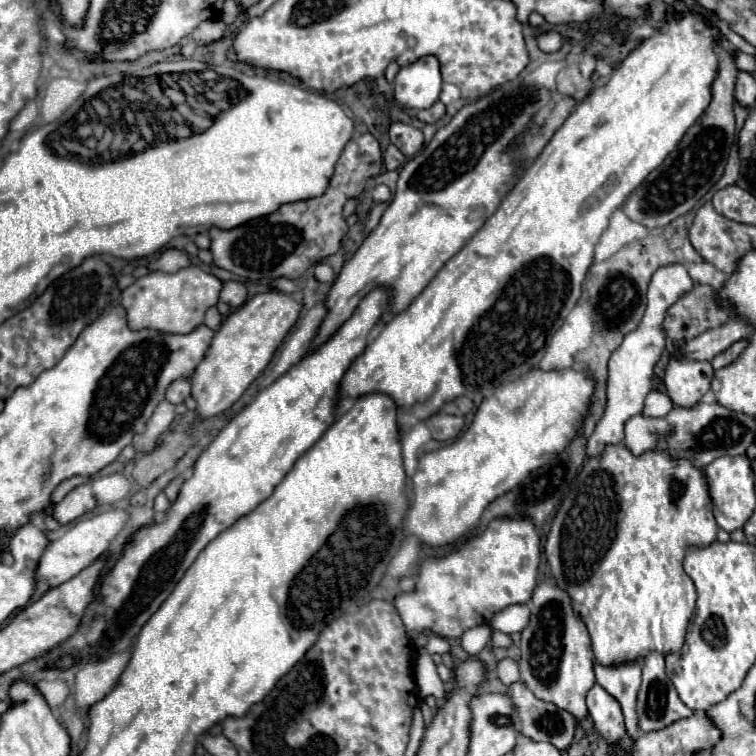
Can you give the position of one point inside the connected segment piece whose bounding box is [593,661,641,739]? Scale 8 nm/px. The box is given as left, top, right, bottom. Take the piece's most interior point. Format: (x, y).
(622, 680)

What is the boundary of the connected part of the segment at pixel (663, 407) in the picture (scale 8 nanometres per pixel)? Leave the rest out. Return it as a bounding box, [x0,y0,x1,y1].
[643,389,673,417]

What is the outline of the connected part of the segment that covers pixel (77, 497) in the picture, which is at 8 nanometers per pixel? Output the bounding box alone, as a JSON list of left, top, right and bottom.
[53,485,97,525]

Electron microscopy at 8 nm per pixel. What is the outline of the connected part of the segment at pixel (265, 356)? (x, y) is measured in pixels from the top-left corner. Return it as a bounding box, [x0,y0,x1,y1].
[191,291,301,421]

